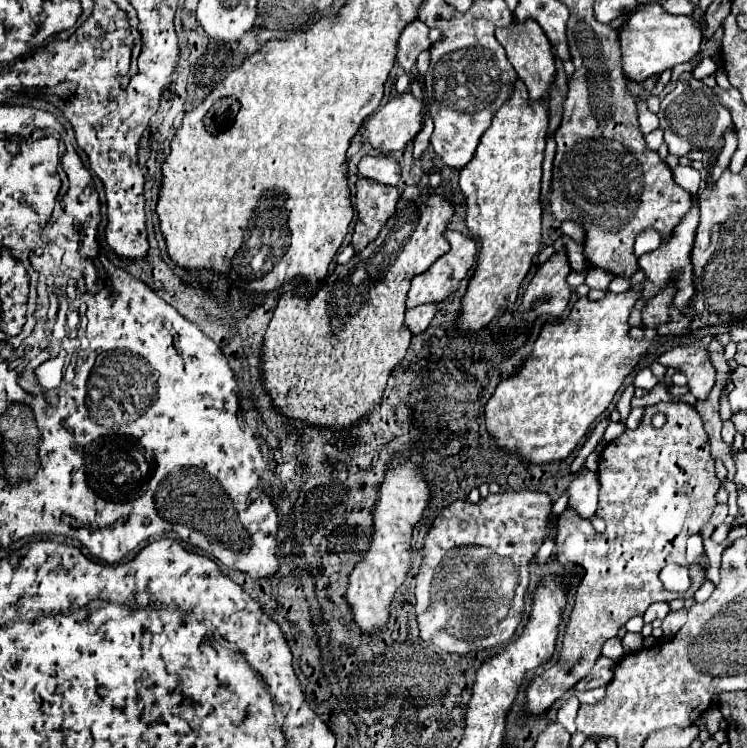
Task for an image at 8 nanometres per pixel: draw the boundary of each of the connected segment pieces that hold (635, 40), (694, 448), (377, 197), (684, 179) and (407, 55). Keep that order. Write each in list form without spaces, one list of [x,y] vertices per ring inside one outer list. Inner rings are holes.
[[[643,3],[637,5],[631,17],[625,19],[617,37],[625,75],[641,83],[651,75],[659,75],[665,69],[695,57],[701,43],[701,27],[693,23],[693,19],[689,19],[687,15],[671,15],[657,3]]]
[[[669,401],[669,403],[655,403],[655,405],[647,407],[647,409],[645,409],[645,415],[643,415],[643,419],[641,419],[641,423],[639,423],[637,429],[625,429],[617,439],[613,439],[611,443],[605,445],[603,453],[599,455],[599,469],[597,469],[597,473],[599,473],[599,485],[601,485],[601,489],[599,489],[599,505],[597,505],[597,511],[595,511],[593,517],[603,519],[605,525],[607,525],[607,529],[605,529],[603,533],[595,531],[595,527],[593,527],[593,517],[589,517],[589,519],[587,519],[587,517],[581,517],[573,507],[567,507],[567,509],[561,513],[561,519],[559,519],[559,523],[557,523],[557,537],[555,537],[555,553],[553,553],[553,559],[555,559],[559,565],[563,565],[563,567],[581,567],[583,573],[581,573],[581,581],[579,581],[577,591],[575,591],[575,605],[573,605],[573,609],[571,609],[571,615],[569,615],[569,621],[567,621],[567,627],[565,627],[565,641],[563,641],[563,647],[561,647],[561,653],[559,653],[559,661],[557,661],[551,669],[547,669],[541,677],[531,679],[531,683],[527,685],[527,689],[525,689],[525,705],[523,705],[525,717],[539,717],[539,715],[543,715],[547,709],[551,709],[551,705],[553,705],[555,701],[559,701],[569,689],[573,689],[575,683],[577,683],[579,679],[583,679],[583,677],[591,671],[591,667],[595,665],[597,657],[601,655],[601,645],[603,645],[607,639],[617,637],[617,629],[623,627],[631,617],[643,615],[645,609],[647,609],[651,603],[657,603],[657,601],[665,601],[665,603],[667,603],[667,601],[673,601],[673,599],[691,599],[693,593],[705,583],[705,571],[703,571],[703,567],[697,565],[697,563],[687,565],[687,559],[685,559],[685,545],[687,545],[687,539],[689,539],[691,535],[695,535],[695,533],[701,531],[701,527],[709,521],[709,517],[711,517],[711,513],[713,513],[713,509],[715,509],[715,505],[717,505],[717,503],[715,503],[715,493],[719,491],[719,479],[717,479],[717,475],[715,475],[713,463],[715,463],[715,459],[713,459],[711,453],[709,453],[709,435],[705,433],[703,421],[701,421],[699,413],[695,411],[695,407],[691,407],[691,405],[687,405],[687,403]],[[655,413],[663,413],[663,415],[667,417],[667,421],[665,421],[665,425],[663,425],[661,429],[657,429],[657,427],[651,425],[651,419],[653,419]],[[669,561],[675,561],[675,563],[679,563],[679,565],[687,565],[687,567],[689,567],[689,575],[691,575],[691,581],[693,581],[693,583],[691,583],[691,589],[689,589],[685,595],[665,591],[663,583],[659,581],[659,573],[661,573],[661,569],[663,569]]]
[[[359,179],[355,185],[355,231],[351,237],[351,245],[355,249],[355,255],[359,255],[385,227],[387,219],[395,213],[399,191],[389,185],[381,185],[369,179]]]
[[[677,165],[673,169],[673,177],[675,181],[683,187],[683,189],[689,189],[691,191],[691,197],[693,199],[701,199],[699,195],[699,171],[693,169],[693,167],[683,167],[683,165]]]
[[[413,21],[409,23],[397,43],[397,63],[409,73],[411,67],[415,65],[419,53],[427,51],[431,47],[431,41],[427,39],[429,27],[421,21]]]

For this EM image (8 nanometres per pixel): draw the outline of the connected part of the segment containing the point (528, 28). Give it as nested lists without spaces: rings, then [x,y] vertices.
[[[525,21],[523,25],[513,23],[509,29],[497,29],[495,37],[505,47],[509,63],[515,67],[519,79],[525,83],[531,103],[543,99],[551,91],[553,81],[555,81],[555,55],[551,51],[549,39],[545,39],[545,33],[541,31],[541,27],[537,27],[537,23],[533,23],[533,21]]]

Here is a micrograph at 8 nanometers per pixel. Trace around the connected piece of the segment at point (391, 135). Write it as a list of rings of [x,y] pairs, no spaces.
[[[403,93],[385,103],[369,121],[365,137],[371,147],[383,155],[405,149],[421,129],[423,103],[411,93]]]

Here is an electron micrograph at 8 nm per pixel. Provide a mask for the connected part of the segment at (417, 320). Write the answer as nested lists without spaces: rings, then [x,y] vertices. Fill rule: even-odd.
[[[419,305],[405,313],[405,325],[409,327],[411,335],[421,335],[429,327],[433,317],[435,317],[435,305]]]

